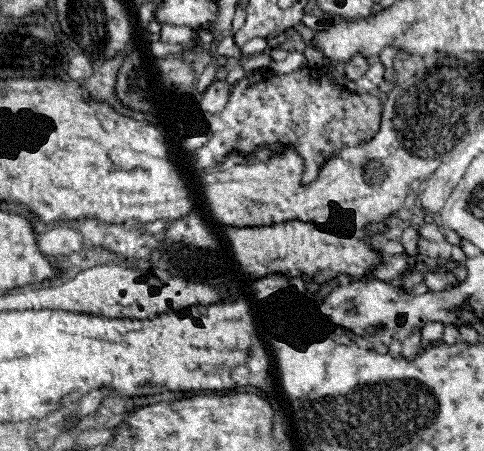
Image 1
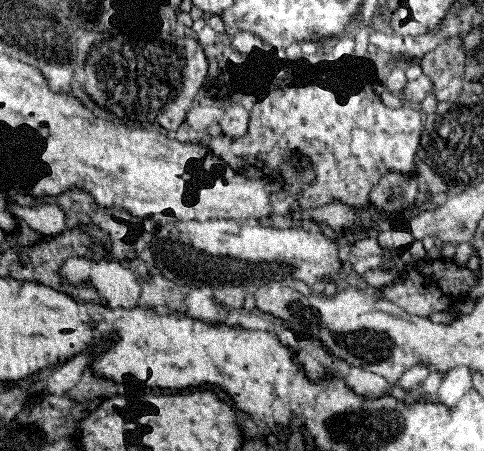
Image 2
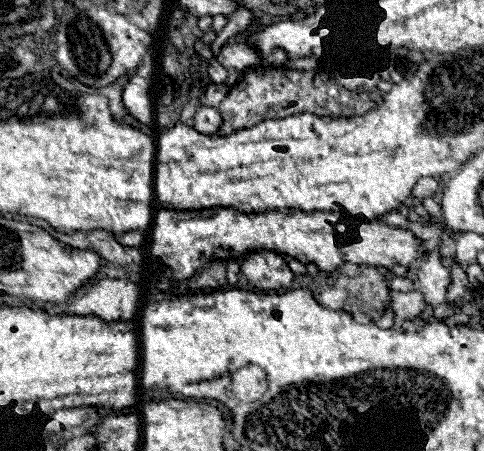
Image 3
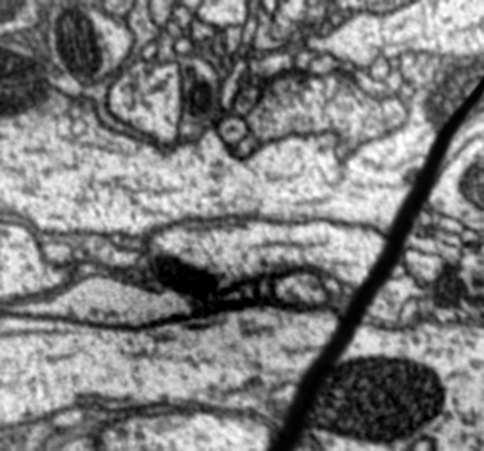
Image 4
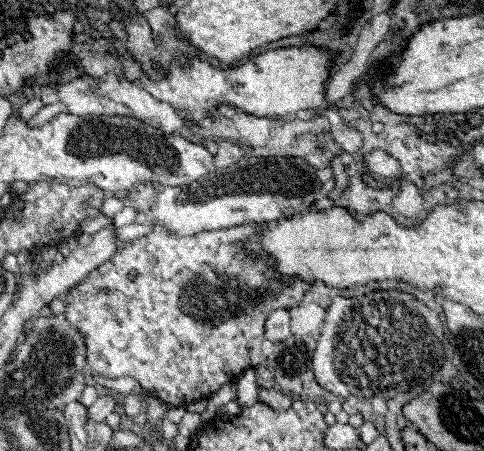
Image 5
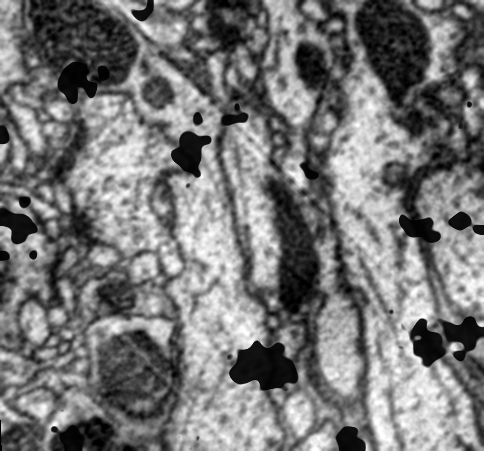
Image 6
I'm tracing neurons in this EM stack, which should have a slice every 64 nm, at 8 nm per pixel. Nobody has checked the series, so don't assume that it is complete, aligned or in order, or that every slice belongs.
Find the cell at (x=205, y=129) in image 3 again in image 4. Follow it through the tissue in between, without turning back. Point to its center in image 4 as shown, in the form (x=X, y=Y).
(x=234, y=129)

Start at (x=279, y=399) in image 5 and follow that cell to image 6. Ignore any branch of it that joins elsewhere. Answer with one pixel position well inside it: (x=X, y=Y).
(x=65, y=290)

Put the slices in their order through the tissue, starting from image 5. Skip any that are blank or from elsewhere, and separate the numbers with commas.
5, 2, 6, 1, 4, 3

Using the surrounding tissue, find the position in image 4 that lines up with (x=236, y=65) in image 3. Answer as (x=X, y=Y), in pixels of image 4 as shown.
(x=262, y=75)

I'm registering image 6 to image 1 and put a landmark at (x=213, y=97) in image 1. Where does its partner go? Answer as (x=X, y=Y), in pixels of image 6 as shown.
(x=108, y=259)

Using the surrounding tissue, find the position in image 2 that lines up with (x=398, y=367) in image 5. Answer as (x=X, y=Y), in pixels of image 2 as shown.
(x=128, y=48)

